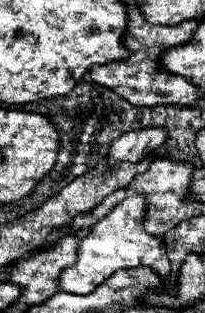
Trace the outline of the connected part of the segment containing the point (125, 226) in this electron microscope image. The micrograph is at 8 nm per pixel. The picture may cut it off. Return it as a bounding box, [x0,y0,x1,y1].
[61,195,171,295]

